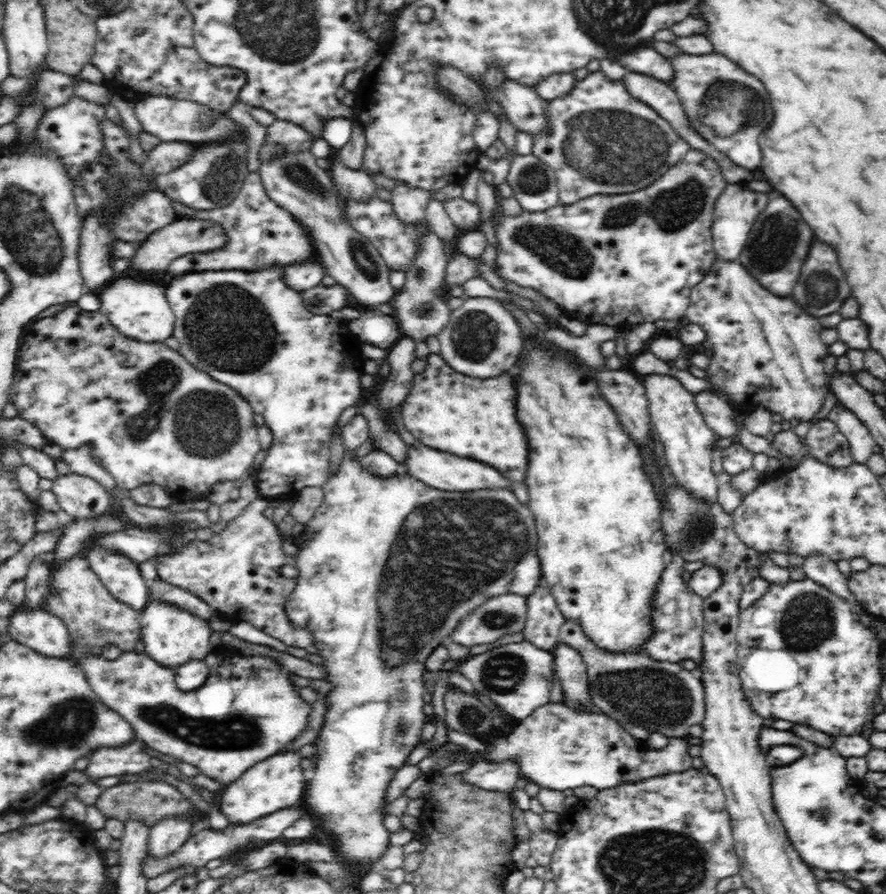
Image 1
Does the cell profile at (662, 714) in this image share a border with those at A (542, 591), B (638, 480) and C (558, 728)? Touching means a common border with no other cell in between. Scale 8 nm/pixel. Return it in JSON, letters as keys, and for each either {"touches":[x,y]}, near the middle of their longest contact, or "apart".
{"A":{"touches":[559,631]},"B":{"touches":[596,645]},"C":{"touches":[610,716]}}

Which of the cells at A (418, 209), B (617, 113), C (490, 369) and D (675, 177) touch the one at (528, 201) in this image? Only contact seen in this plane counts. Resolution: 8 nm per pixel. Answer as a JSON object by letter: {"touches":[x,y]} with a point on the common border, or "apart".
{"A":"apart","B":{"touches":[553,173]},"C":"apart","D":{"touches":[540,211]}}

